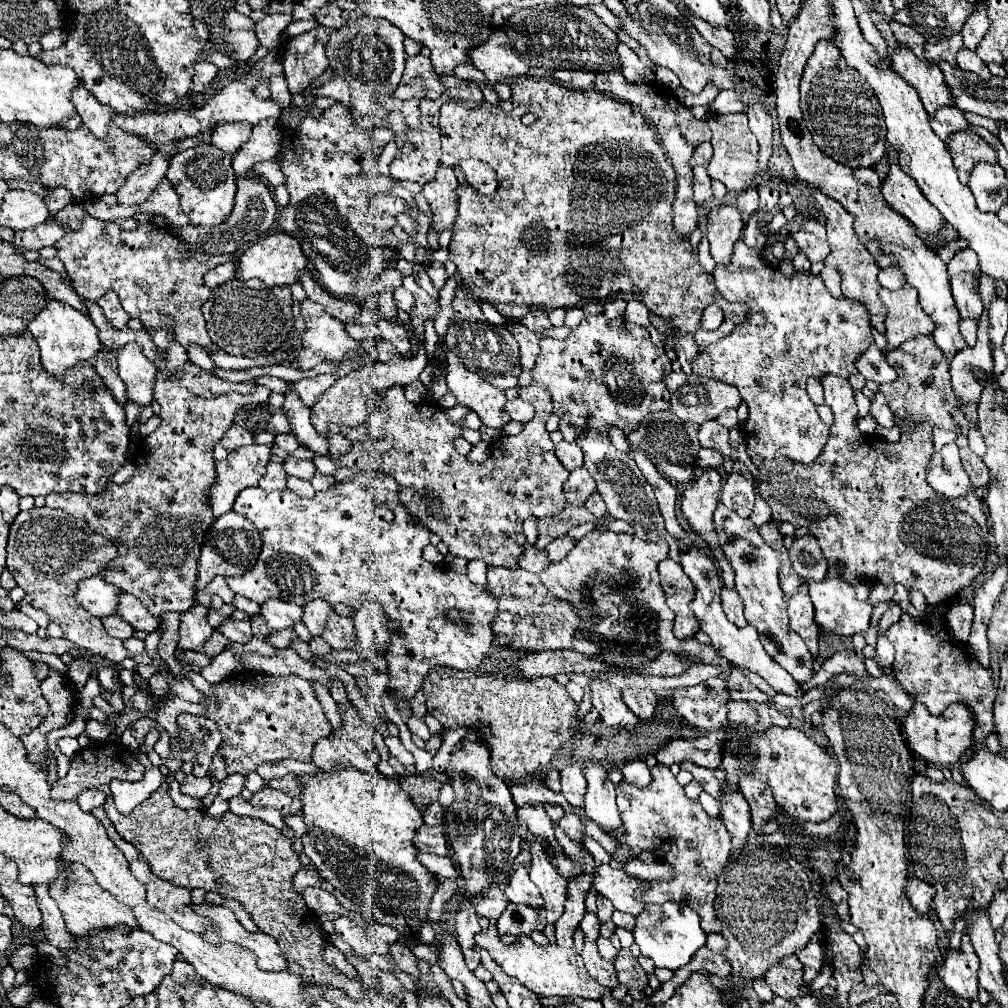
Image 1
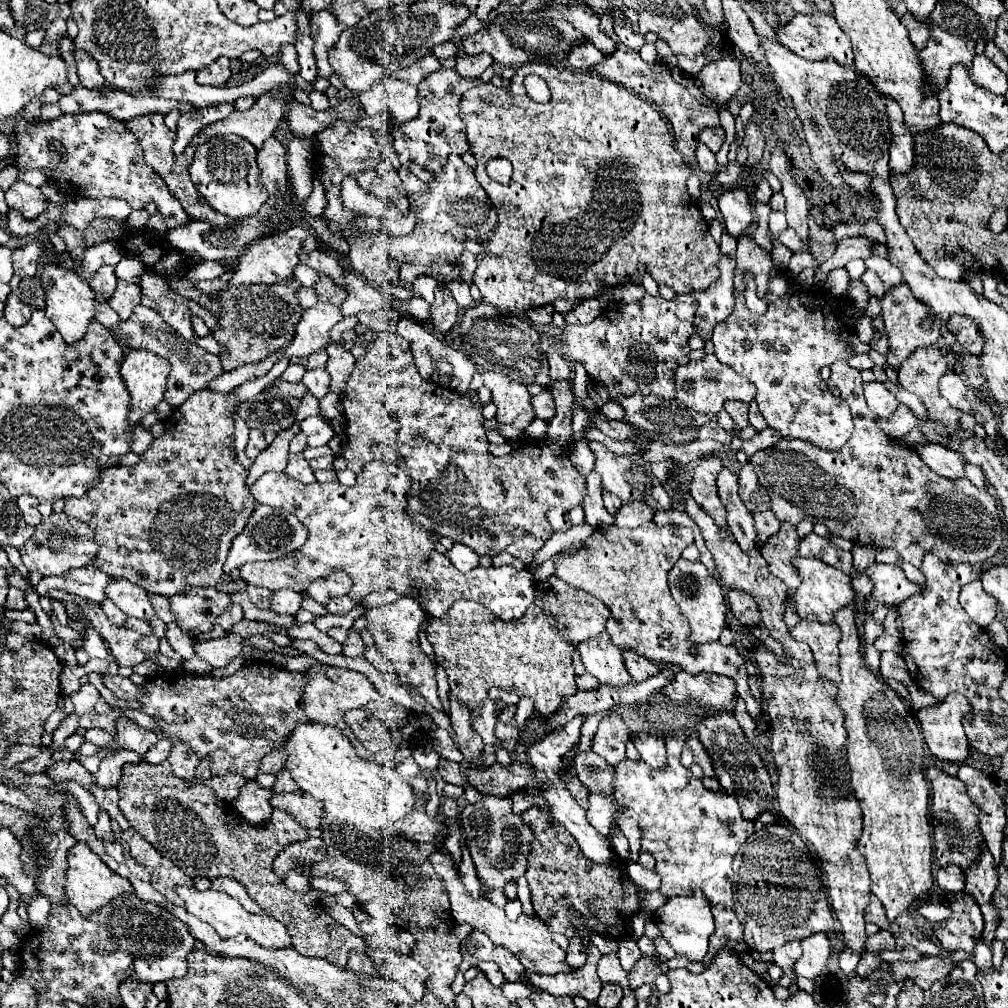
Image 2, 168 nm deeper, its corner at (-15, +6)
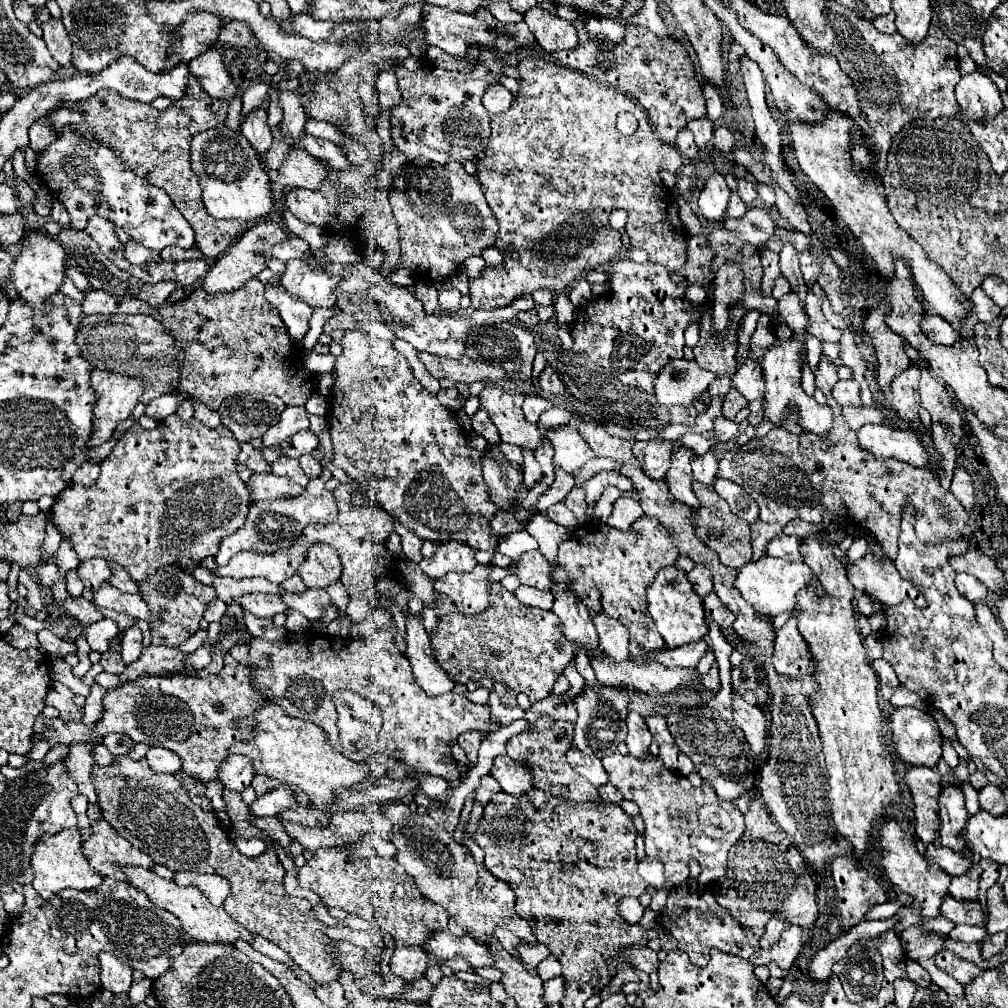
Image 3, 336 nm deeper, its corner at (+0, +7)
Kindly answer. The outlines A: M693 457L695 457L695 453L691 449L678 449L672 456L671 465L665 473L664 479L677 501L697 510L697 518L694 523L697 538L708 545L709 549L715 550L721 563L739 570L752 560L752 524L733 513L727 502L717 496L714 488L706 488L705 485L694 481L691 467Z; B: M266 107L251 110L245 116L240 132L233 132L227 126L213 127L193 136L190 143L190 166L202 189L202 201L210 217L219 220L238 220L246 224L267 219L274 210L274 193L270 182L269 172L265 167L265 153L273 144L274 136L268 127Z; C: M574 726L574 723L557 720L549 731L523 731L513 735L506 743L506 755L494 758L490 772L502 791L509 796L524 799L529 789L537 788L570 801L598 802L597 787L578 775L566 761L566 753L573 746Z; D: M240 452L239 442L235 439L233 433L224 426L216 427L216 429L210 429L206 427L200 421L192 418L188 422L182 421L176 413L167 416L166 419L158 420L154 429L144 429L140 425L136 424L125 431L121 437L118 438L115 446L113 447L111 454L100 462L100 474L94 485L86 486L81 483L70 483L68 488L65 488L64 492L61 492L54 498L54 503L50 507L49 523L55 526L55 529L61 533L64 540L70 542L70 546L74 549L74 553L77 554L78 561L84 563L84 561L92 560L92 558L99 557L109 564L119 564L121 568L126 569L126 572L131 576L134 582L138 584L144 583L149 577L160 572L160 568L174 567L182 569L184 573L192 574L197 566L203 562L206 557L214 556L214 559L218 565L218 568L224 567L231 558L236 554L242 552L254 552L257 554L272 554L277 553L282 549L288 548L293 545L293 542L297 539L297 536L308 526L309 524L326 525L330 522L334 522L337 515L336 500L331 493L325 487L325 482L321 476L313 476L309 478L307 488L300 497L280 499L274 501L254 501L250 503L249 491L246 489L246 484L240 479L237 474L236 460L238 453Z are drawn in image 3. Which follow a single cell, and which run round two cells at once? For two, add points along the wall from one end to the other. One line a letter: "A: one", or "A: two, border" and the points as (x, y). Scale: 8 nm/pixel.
A: two, border (694, 481), (692, 483), (693, 492), (700, 502), (697, 510)
B: two, border (240, 132), (252, 147), (256, 157), (264, 165)
C: two, border (506, 754), (513, 758), (523, 758), (528, 763), (532, 771), (534, 787)
D: two, border (250, 503), (244, 523), (220, 543), (218, 551), (213, 555)

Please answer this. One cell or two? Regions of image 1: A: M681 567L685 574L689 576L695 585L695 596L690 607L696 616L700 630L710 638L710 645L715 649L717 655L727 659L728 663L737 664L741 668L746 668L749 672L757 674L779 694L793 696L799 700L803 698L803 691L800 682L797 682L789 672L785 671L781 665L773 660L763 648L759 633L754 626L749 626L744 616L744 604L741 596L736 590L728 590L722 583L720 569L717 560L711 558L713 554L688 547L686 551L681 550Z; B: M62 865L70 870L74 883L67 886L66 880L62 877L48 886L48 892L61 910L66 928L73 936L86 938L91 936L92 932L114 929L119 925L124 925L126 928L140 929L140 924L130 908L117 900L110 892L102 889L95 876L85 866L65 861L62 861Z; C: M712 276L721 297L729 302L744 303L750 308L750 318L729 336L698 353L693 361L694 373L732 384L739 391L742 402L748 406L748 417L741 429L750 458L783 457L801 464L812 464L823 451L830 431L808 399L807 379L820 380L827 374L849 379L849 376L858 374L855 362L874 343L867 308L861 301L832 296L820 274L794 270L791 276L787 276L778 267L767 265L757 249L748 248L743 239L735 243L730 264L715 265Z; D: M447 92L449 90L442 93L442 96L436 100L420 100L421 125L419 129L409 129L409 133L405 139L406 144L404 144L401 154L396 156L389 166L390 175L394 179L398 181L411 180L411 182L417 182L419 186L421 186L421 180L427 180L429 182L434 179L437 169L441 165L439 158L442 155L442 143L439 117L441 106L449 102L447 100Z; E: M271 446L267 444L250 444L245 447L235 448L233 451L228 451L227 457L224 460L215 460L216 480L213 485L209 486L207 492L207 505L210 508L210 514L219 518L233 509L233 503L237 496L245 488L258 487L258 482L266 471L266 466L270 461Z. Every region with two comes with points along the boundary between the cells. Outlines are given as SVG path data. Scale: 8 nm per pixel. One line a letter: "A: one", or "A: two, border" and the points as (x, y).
A: two, border (724, 587), (719, 595), (722, 611), (729, 620), (739, 627), (748, 626)
B: one
C: one
D: one
E: one

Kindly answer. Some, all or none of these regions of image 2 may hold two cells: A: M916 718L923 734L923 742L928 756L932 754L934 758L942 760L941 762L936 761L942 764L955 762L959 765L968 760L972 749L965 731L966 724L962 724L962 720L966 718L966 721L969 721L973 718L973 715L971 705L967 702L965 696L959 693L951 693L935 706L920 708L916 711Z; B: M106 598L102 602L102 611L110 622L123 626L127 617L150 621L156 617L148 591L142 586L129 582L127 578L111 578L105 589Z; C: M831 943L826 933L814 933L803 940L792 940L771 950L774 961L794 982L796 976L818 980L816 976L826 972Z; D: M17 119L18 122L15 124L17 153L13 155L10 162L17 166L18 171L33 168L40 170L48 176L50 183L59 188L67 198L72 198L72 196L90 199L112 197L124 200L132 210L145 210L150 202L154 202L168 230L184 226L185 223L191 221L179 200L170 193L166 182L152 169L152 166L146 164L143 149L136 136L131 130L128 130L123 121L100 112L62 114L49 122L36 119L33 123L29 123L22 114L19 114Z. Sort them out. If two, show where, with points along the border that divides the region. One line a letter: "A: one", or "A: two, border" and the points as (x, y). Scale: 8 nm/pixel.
A: one
B: two, border (106, 598), (117, 606), (127, 616)
C: two, border (801, 941), (801, 954), (793, 965), (793, 969), (797, 974)
D: one

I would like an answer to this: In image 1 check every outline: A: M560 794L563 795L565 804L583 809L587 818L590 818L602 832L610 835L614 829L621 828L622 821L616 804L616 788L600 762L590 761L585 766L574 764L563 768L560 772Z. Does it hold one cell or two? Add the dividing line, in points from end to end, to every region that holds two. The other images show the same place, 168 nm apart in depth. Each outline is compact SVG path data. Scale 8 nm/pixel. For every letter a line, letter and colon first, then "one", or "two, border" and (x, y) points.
A: two, border (583, 766), (582, 771), (586, 780), (586, 787), (582, 808)

